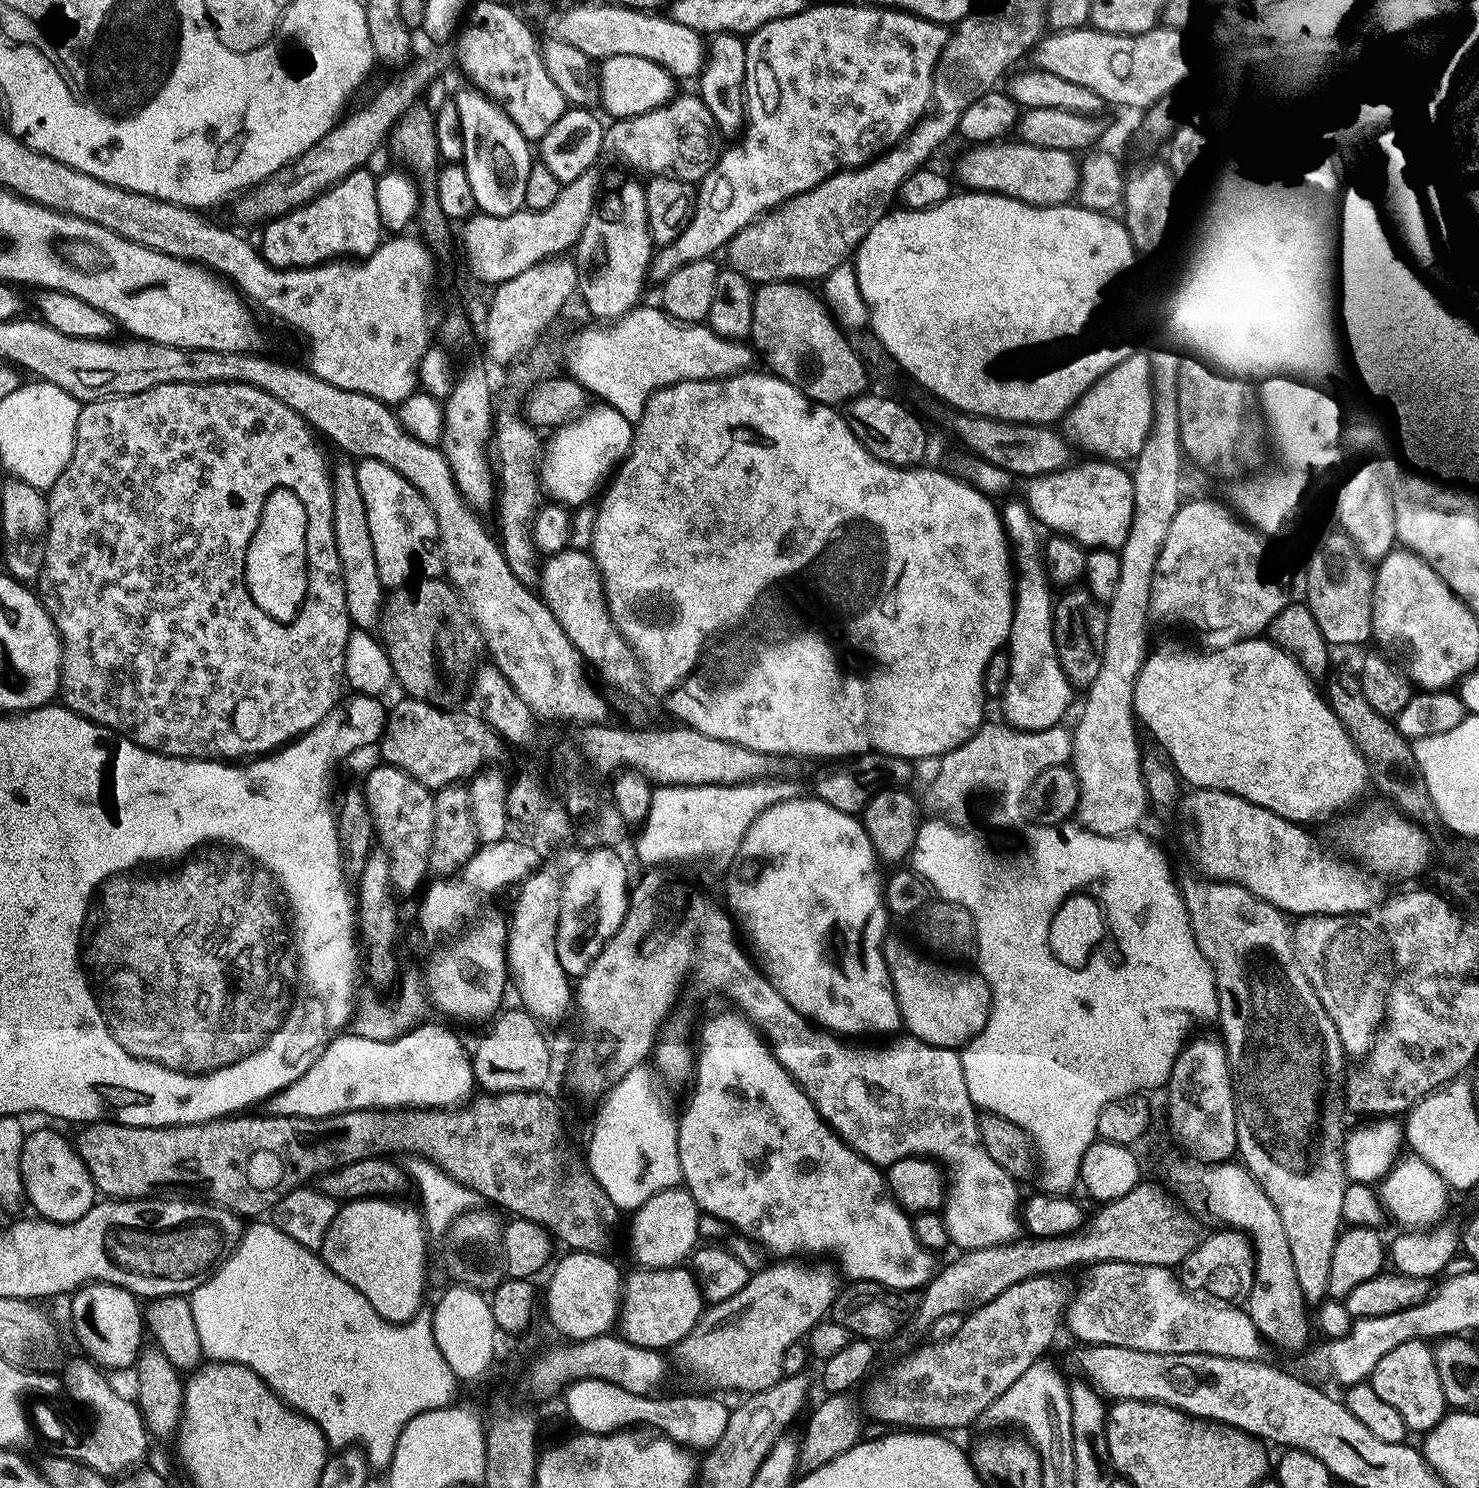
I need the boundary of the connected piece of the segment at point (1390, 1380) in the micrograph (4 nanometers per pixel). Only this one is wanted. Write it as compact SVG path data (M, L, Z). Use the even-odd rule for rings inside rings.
M1427 1339L1402 1342L1402 1346L1394 1346L1394 1350L1374 1366L1370 1377L1374 1392L1401 1415L1407 1431L1412 1434L1427 1434L1446 1415L1444 1391L1432 1350L1433 1345Z

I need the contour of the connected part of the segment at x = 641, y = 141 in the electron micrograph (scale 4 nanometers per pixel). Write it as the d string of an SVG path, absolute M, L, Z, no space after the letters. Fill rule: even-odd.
M676 94L667 104L646 114L616 118L611 123L603 133L603 147L607 154L617 156L636 172L664 174L671 170L685 182L698 182L716 162L718 147L712 141L714 121L699 95Z

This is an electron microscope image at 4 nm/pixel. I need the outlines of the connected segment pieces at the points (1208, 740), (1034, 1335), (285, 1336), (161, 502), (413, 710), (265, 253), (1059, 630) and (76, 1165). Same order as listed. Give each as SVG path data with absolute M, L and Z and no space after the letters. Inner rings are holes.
M1249 638L1221 647L1219 649L1221 652L1208 652L1205 656L1200 652L1191 652L1180 644L1164 644L1161 648L1155 648L1147 653L1142 670L1136 679L1132 699L1134 716L1143 727L1144 724L1148 727L1149 734L1168 751L1167 759L1185 785L1192 784L1188 786L1193 789L1212 789L1241 796L1252 804L1262 806L1266 810L1274 810L1274 814L1301 826L1313 826L1312 824L1318 823L1319 820L1328 820L1331 816L1346 811L1364 791L1369 791L1367 764L1344 732L1342 722L1332 712L1325 697L1319 691L1316 693L1316 688L1312 685L1315 683L1300 669L1300 665L1281 648L1277 648L1271 640Z
M1049 1274L1029 1276L1027 1280L1018 1281L993 1301L968 1312L958 1334L945 1340L927 1342L921 1348L914 1349L909 1356L902 1357L889 1372L876 1377L873 1375L867 1381L868 1393L862 1399L867 1415L884 1424L892 1424L888 1426L911 1426L916 1430L964 1428L976 1419L980 1420L994 1400L1009 1390L1055 1342L1056 1331L1062 1328L1062 1317L1070 1299L1069 1293L1064 1293L1063 1282L1056 1279L1060 1278Z
M301 1186L292 1192L288 1192L271 1209L270 1217L277 1228L272 1224L260 1224L264 1222L252 1222L252 1224L243 1229L240 1242L236 1245L231 1256L208 1277L208 1280L202 1286L198 1286L190 1294L194 1324L198 1330L198 1338L201 1339L201 1350L203 1355L212 1362L227 1362L229 1364L241 1364L254 1374L258 1374L265 1380L268 1387L280 1397L284 1403L308 1416L322 1430L322 1434L328 1439L329 1445L333 1449L343 1449L349 1446L359 1446L367 1456L369 1465L373 1469L387 1469L394 1454L395 1444L398 1442L399 1435L402 1434L403 1427L415 1415L430 1408L444 1408L453 1403L452 1395L456 1392L458 1379L451 1372L450 1366L442 1356L438 1344L435 1342L435 1336L432 1333L432 1312L421 1310L416 1313L407 1323L389 1324L383 1320L374 1307L366 1300L355 1286L345 1277L339 1276L323 1263L317 1251L323 1242L325 1232L329 1228L331 1220L335 1218L338 1209L338 1202L318 1188L307 1188Z
M163 384L129 396L107 396L101 400L89 400L81 407L78 414L78 426L76 427L74 454L70 458L66 470L62 470L60 477L51 484L46 492L48 502L48 542L44 546L44 568L40 571L38 577L38 585L40 584L38 592L43 597L44 609L50 614L50 618L60 635L62 645L60 692L62 693L64 707L69 708L71 712L76 712L79 716L85 716L87 720L92 720L96 724L108 728L117 737L133 740L136 744L141 744L142 747L149 748L152 752L160 752L163 756L182 756L185 758L240 758L236 756L244 756L243 758L252 758L257 754L271 753L273 750L289 743L293 738L303 736L305 732L310 731L314 726L318 726L318 722L322 722L322 718L326 718L326 714L330 714L330 710L334 710L341 703L342 695L340 696L340 691L346 688L346 657L350 652L349 637L354 631L352 619L348 617L348 611L346 610L346 586L338 584L338 602L330 602L330 618L334 618L334 622L330 622L330 634L320 636L314 630L313 641L306 644L304 639L296 633L292 623L280 623L268 616L265 610L258 606L258 603L251 597L251 591L247 589L247 582L244 580L244 559L253 537L253 534L250 533L250 524L259 524L264 503L271 497L272 493L270 492L274 491L275 488L289 488L293 494L298 496L308 494L313 499L316 499L316 497L324 498L324 514L330 514L330 526L334 526L332 482L331 479L326 478L330 472L330 464L324 461L324 452L320 449L319 442L321 443L317 433L313 431L308 421L300 417L297 412L292 412L290 406L286 406L286 402L278 402L278 398L266 394L266 390L260 390L249 384ZM305 469L311 472L310 480L304 480Z
M403 699L387 713L384 732L378 737L379 759L385 764L393 764L422 782L422 786L433 790L455 785L464 780L463 776L475 776L478 766L487 761L484 759L492 748L494 736L483 715L439 708L425 700Z
M360 167L344 180L339 180L309 204L263 225L264 237L258 240L258 251L264 261L276 268L312 268L337 258L369 256L382 243L382 225L376 201L375 175Z
M1072 586L1059 594L1052 605L1054 650L1073 689L1086 690L1094 678L1098 678L1098 670L1102 670L1108 613L1105 605L1089 594L1087 587Z
M36 1128L27 1133L20 1155L20 1181L24 1184L26 1200L32 1203L37 1217L53 1220L56 1224L69 1224L97 1203L96 1184L92 1181L86 1162L76 1153L76 1145L52 1128Z

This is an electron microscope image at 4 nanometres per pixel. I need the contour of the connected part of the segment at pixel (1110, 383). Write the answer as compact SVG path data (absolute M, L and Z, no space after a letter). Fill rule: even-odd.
M1133 351L1114 366L1059 421L1058 432L1073 449L1081 448L1092 458L1105 462L1135 461L1152 425L1152 381L1147 355Z

